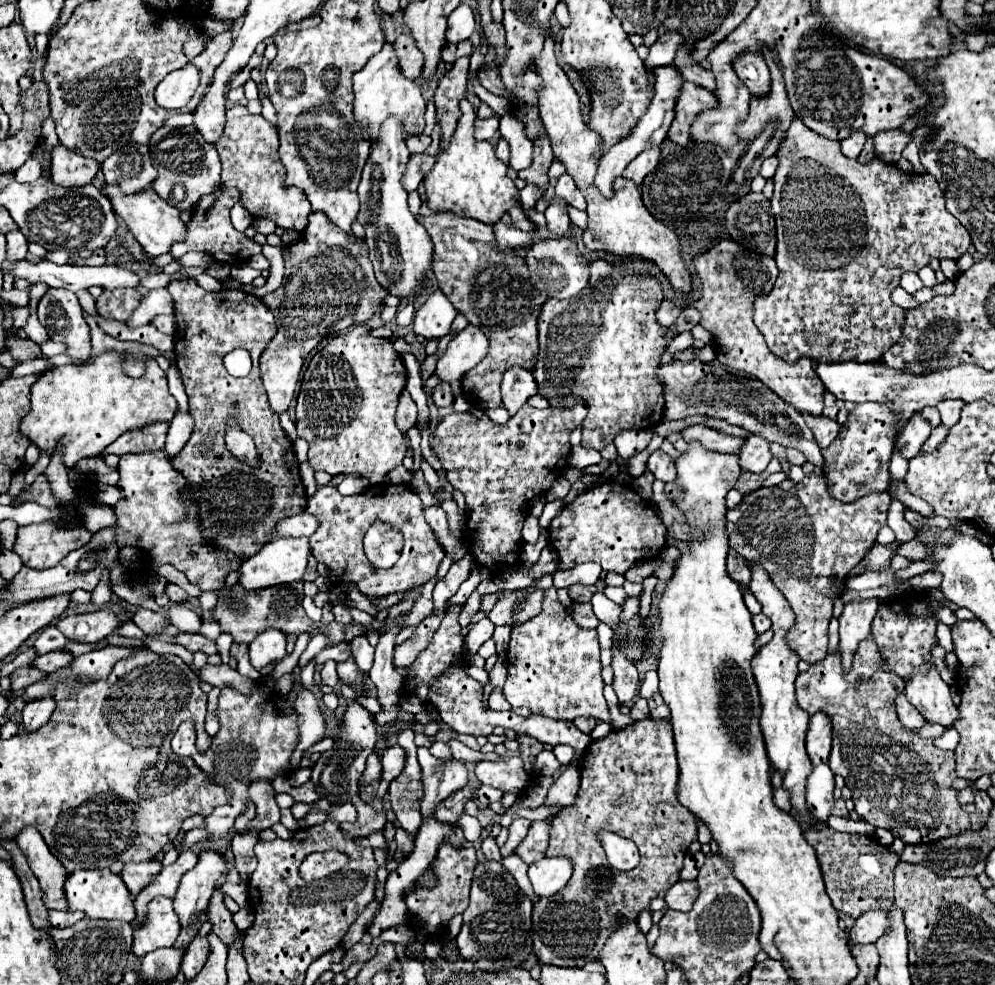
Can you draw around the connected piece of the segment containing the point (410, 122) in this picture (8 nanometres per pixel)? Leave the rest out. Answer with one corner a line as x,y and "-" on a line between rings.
390,41
384,43
382,51
354,73
354,113
368,125
368,139
374,141
380,129
380,123
384,117
394,115
404,123
404,137
412,133
422,133
424,131
424,111
426,111
426,99
422,95
422,85
414,79
408,79
400,65
398,65
398,55
396,49

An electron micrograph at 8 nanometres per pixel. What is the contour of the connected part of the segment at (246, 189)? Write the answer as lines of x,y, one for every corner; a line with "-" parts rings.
244,105
226,111
224,135
214,143
222,163
222,185
238,187
240,201
252,217
274,221
284,231
304,231
312,213
302,189
286,185
286,169
278,157
278,131
262,115
252,115

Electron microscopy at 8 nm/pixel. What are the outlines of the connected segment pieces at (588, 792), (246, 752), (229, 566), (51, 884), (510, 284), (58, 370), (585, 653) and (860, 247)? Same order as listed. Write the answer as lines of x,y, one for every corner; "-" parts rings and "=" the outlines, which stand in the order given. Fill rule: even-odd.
646,717
642,721
634,721
624,729
614,729
604,739
592,741
586,749
584,759
580,761
580,791
576,803
568,809
562,809
552,821
550,847
546,851
548,857
568,857
574,865
572,879
566,889
560,891
560,897
552,897
552,901
540,899
534,907
532,915
532,937
534,937
534,953
540,963
550,963
558,967
582,967
586,959
596,959
598,949
608,939
608,931
612,929
612,921
616,915
636,919
640,911
648,909
650,899
654,899
660,891
668,891
680,877
682,859
688,851
688,845
698,837
700,819
692,815
676,797
678,787
678,759
672,739
672,723
668,719
660,721
654,717
-
600,831
612,831
620,837
632,839
640,849
640,863
632,871
616,871
604,853
604,847
598,839
=
224,687
220,691
216,719
220,723
220,731
216,733
216,737
212,737
208,751
196,749
194,723
188,723
188,721
184,725
180,725
178,733
172,737
172,751
176,755
194,759
194,763
208,775
210,783
226,789
226,795
230,797
230,801
226,805
216,807
208,817
204,817
204,829
208,831
206,841
194,849
182,851
180,857
170,867
164,867
158,873
158,877
154,877
152,883
146,889
142,889
142,893
134,901
134,907
136,907
134,923
140,923
144,919
144,909
152,897
158,897
158,895
174,897
180,877
186,871
196,867
198,857
204,849
212,849
220,855
226,855
226,851
230,847
230,839
228,839
230,831
234,829
236,817
246,813
246,809
248,809
248,801
250,801
248,789
254,781
260,781
260,779
274,781
276,775
286,775
292,771
290,757
298,745
298,713
294,709
290,713
278,711
274,695
264,695
264,691
260,691
260,687
254,687
248,695
240,693
234,687
=
164,449
122,455
118,473
122,491
122,501
114,505
114,513
118,517
118,545
134,545
144,553
154,555
160,563
172,563
178,571
184,571
192,585
198,585
202,591
220,589
226,575
240,567
240,559
220,553
200,539
196,505
192,499
182,499
182,489
188,481
172,467
=
24,827
16,835
16,843
24,857
28,859
28,865
36,879
40,881
40,887
44,891
44,903
48,909
68,909
64,901
64,881
66,881
66,869
58,863
58,859
50,853
46,847
42,835
34,827
=
438,211
428,217
418,219
434,243
434,259
432,269
438,279
438,287
444,291
444,295
452,301
452,305
468,317
468,321
476,327
480,327
486,337
490,339
488,355
462,377
462,393
468,397
472,407
478,409
496,409
502,407
500,399
500,381
502,373
518,365
532,371
536,361
536,345
538,345
538,329
536,329
536,317
540,313
540,305
548,299
544,293
540,293
530,281
528,281
528,267
522,261
522,253
496,253
496,237
492,233
492,225
480,223
476,219
468,219
450,211
=
106,351
98,357
94,357
92,363
86,365
62,365
46,371
38,377
38,381
31,387
30,413
22,419
20,431
38,445
40,451
48,451
50,455
56,451
58,443
64,445
64,465
72,471
74,463
82,457
94,457
104,451
110,443
114,443
124,431
136,429
154,421
172,421
172,417
178,411
176,399
168,391
166,373
158,367
156,359
150,355
128,355
122,351
-
128,357
142,359
144,361
144,375
134,379
126,375
124,361
=
556,587
544,591
542,611
536,617
512,627
506,667
508,679
502,693
512,707
528,707
536,715
564,721
584,715
610,723
608,705
602,695
604,681
600,677
598,633
596,629
576,625
572,615
558,601
=
798,117
792,119
780,149
778,149
778,169
774,175
774,197
770,199
770,211
774,215
776,221
776,265
780,269
776,285
772,289
772,293
768,293
766,297
760,295
754,303
756,311
754,311
754,323
760,329
760,333
766,337
766,343
770,347
772,353
776,353
778,357
786,359
786,361
796,361
800,355
812,357
814,361
860,361
860,363
870,363
870,361
878,361
902,335
902,325
904,325
904,313
906,309
898,307
892,303
890,293
892,289
900,283
900,275
904,271
920,271
924,265
928,265
928,261
932,257
936,259
958,259
962,253
968,251
970,247
970,233
968,229
946,209
944,205
944,195
942,189
938,187
938,181
930,175
930,173
904,173
900,171
896,165
888,165
880,159
872,159
868,163
858,163
856,159
846,159
840,153
840,143
820,137
818,133
810,131

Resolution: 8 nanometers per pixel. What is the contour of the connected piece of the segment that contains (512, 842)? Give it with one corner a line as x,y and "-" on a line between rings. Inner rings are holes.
516,817
514,821
512,821
512,825
510,825
510,835
508,835
508,841
500,847
500,853
506,857
506,855
510,855
510,853
514,853
514,849
518,847
518,843
526,837
526,833
528,833
528,825
530,825
530,821
526,819
526,817

